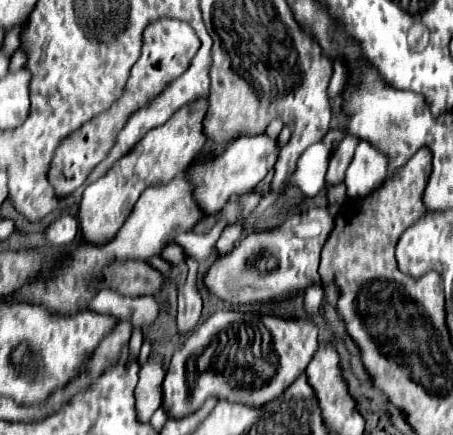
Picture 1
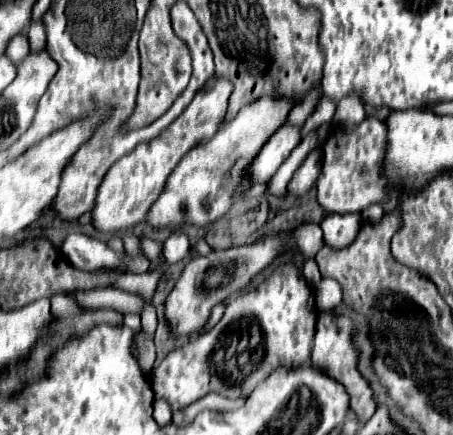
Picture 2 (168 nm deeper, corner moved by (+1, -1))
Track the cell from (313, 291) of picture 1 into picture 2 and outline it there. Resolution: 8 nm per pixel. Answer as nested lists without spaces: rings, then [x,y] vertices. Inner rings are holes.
[[[308,258],[308,260],[304,262],[302,274],[304,274],[304,278],[306,278],[310,284],[316,284],[316,280],[320,280],[320,278],[322,278],[322,276],[320,276],[320,272],[318,272],[318,264],[316,264],[316,260],[314,260],[314,258]]]

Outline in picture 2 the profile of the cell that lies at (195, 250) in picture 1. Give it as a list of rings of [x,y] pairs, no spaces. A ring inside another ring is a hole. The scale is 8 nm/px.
[[[140,238],[140,250],[142,254],[152,262],[158,258],[158,254],[162,252],[162,242],[152,240],[152,238]]]

